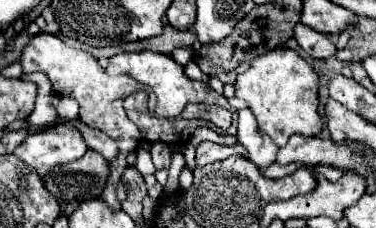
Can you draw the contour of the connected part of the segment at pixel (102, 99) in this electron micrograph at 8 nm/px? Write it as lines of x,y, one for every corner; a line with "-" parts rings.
49,33
33,35
29,39
29,43
25,45
19,63
21,63
25,73
35,73
35,71
45,73
57,95
77,99
79,119
83,123
87,123
89,127
97,127
97,129
105,131
113,141
117,141
119,155
117,155
117,159
113,159
109,163
109,179
107,179
107,185
105,185
105,191
101,193
101,197
111,205
111,209
121,209
121,203
117,199
117,185
119,185
119,179
125,171
125,165
127,165
125,159
127,159
129,151
139,145
139,129
135,123
129,123
129,117
123,109
123,99
127,95
131,95
133,91
141,89
143,85
139,85
135,79
129,79
125,75
119,75
119,77
107,75
101,69
101,65
87,51
73,49
73,47
65,45
59,37
49,35

